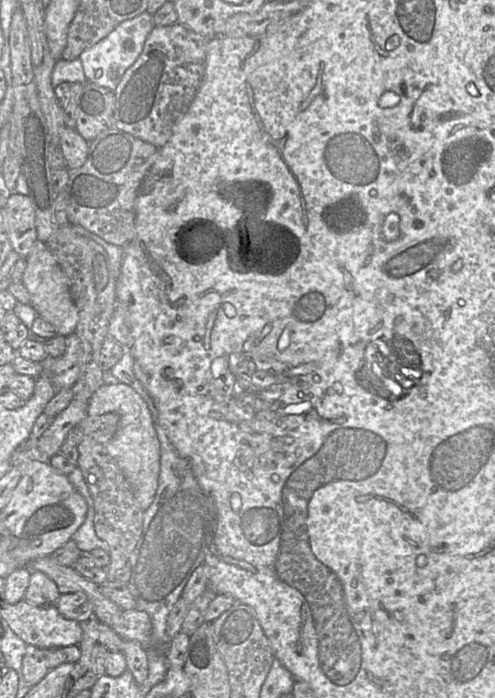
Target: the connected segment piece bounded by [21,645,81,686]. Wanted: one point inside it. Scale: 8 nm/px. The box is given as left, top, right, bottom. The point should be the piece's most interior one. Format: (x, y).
(37, 662)

